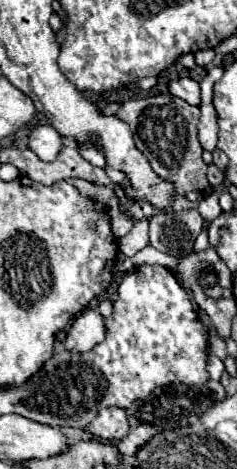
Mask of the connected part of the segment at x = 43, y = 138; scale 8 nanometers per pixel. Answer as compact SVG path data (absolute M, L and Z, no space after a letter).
M39 125L29 135L29 149L33 149L43 161L55 161L61 147L63 139L53 125Z

